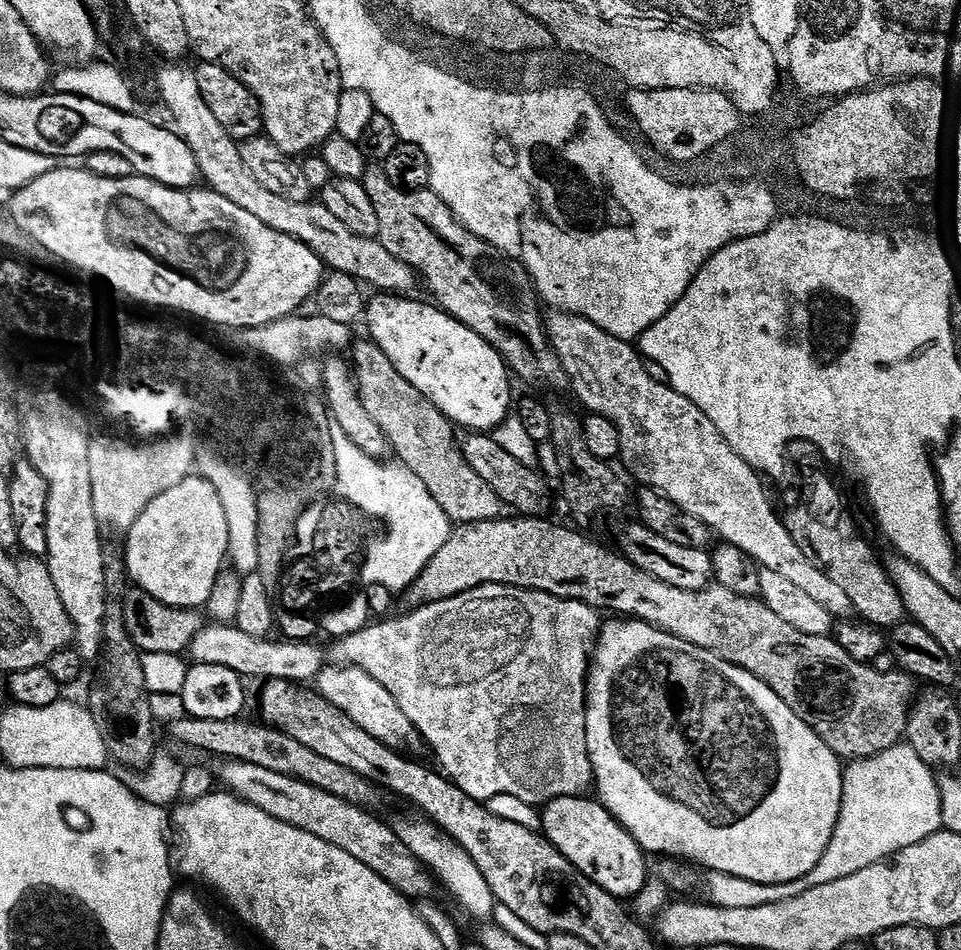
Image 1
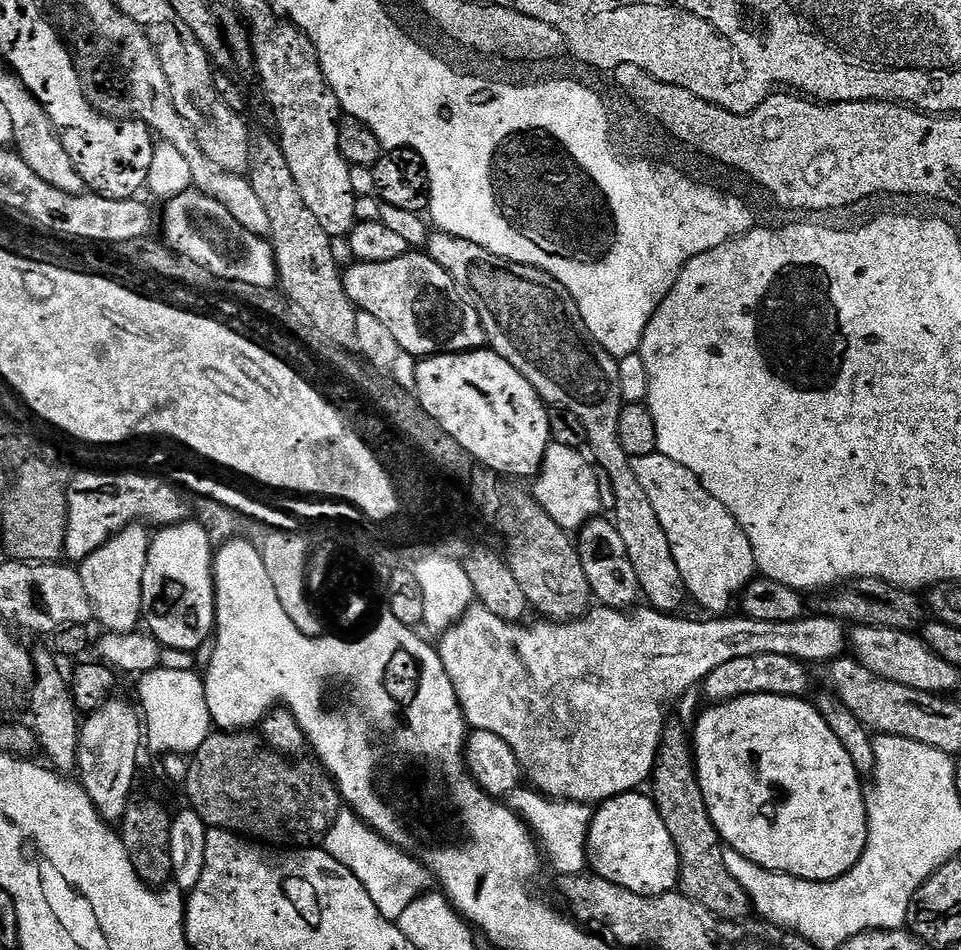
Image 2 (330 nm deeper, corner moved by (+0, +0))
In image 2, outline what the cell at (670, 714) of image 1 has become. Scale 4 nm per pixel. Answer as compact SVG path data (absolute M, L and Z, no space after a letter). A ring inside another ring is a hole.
M754 694L743 696L737 700L728 700L725 704L712 704L696 720L696 729L690 732L690 743L694 749L696 781L706 802L706 810L718 830L721 841L731 851L742 854L750 862L762 866L771 872L780 872L783 876L792 876L796 880L837 880L856 865L862 858L862 850L866 850L868 841L868 806L866 792L860 783L862 777L854 770L854 762L850 762L850 754L846 754L842 742L834 738L834 730L826 726L826 722L807 699L794 696L771 696L770 694Z

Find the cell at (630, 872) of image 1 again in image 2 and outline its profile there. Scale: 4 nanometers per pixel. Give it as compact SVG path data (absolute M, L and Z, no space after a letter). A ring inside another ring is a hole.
M637 790L612 796L595 809L588 831L588 863L595 875L606 878L606 882L614 882L614 886L634 890L634 894L643 896L661 896L677 891L680 883L680 854L676 849L676 840L662 820L662 814L656 809L651 795L644 793L643 796L642 793Z

